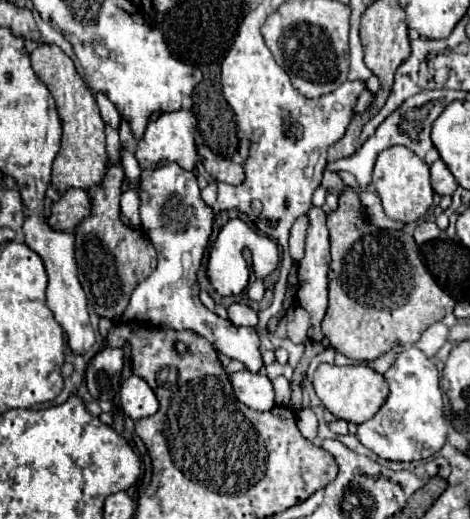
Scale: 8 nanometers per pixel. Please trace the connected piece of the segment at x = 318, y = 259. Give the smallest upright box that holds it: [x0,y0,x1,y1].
[298,208,330,342]

